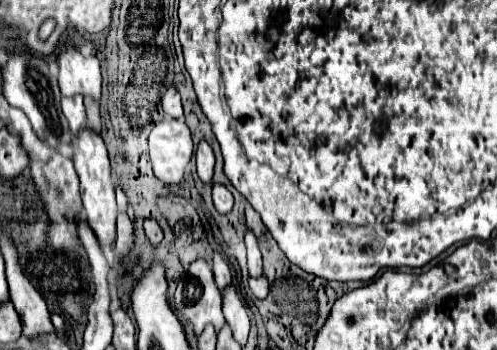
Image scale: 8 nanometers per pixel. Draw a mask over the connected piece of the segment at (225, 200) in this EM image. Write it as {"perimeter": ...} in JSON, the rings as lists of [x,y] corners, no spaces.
{"perimeter":[[[213,183],[213,203],[215,203],[215,209],[219,213],[229,213],[233,207],[231,191],[221,183]]]}

